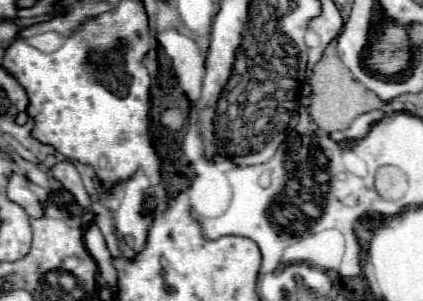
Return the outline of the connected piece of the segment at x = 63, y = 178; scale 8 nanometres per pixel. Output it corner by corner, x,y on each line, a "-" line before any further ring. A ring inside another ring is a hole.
69,161
57,163
51,171
53,171
53,177
59,179
59,181
65,185
65,189
69,189
69,191
73,193
73,197
77,199
79,205
83,205
83,209
91,209
91,197
89,197
89,193
85,191
77,169
75,169

